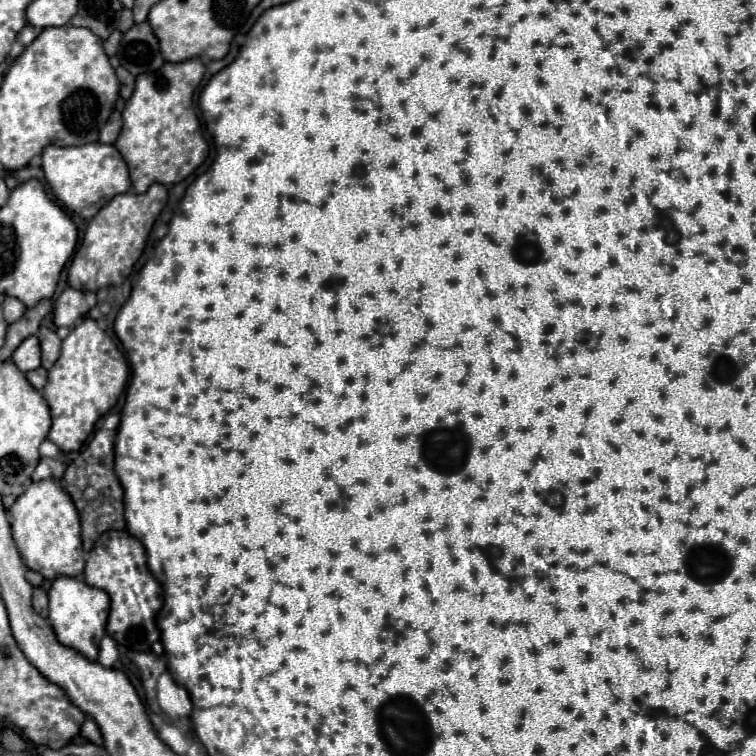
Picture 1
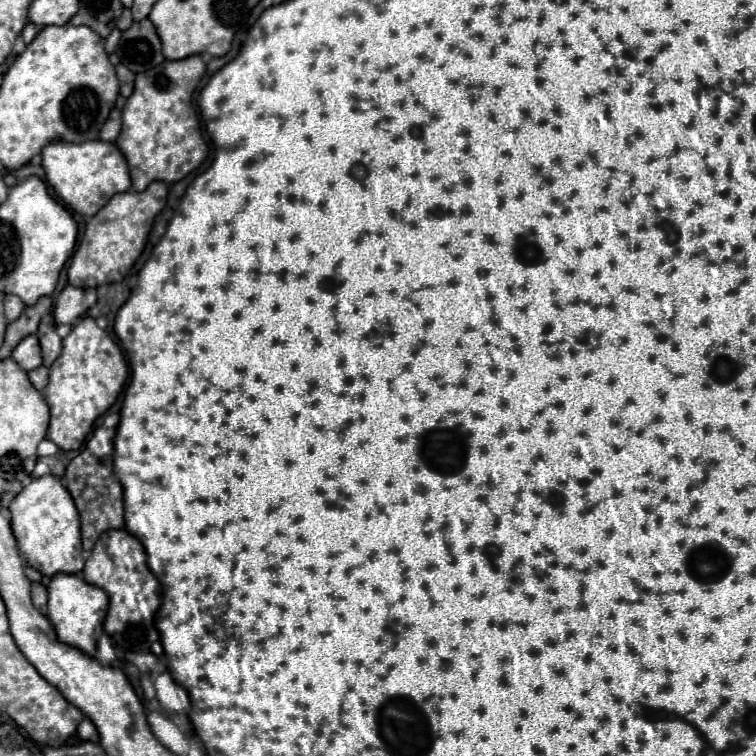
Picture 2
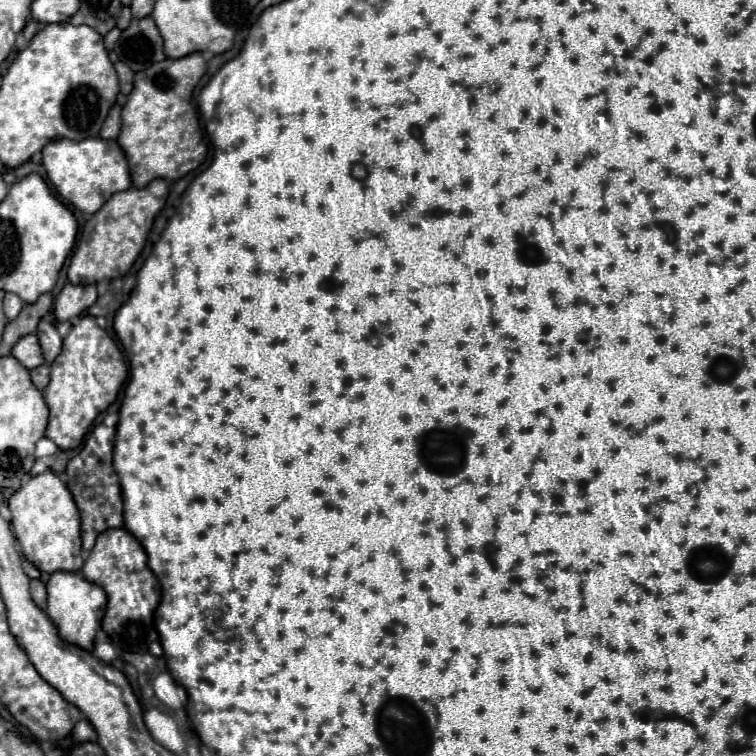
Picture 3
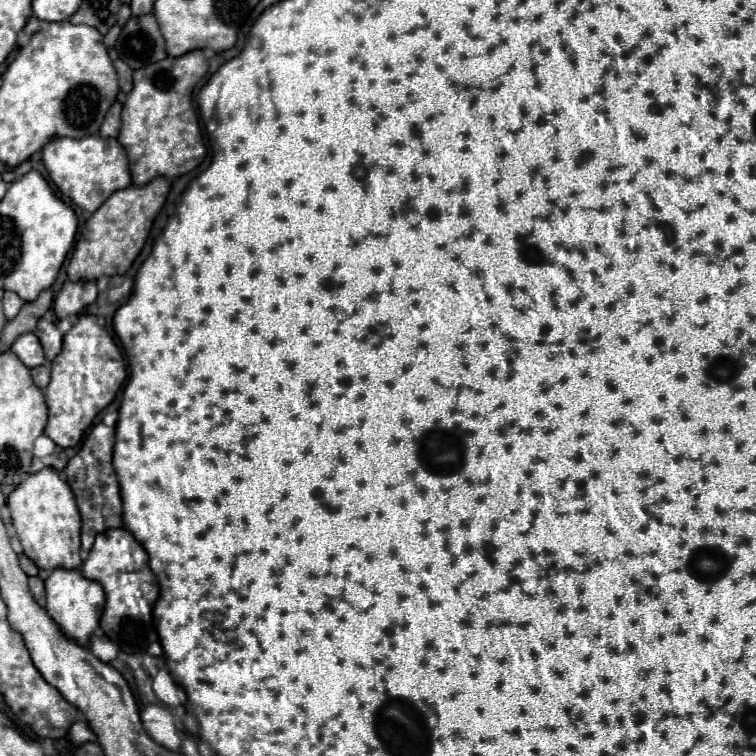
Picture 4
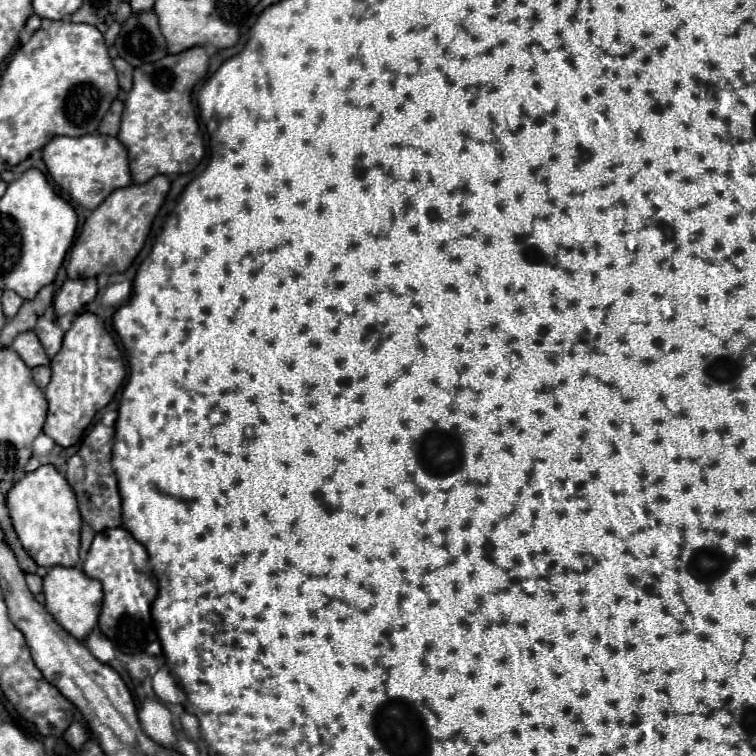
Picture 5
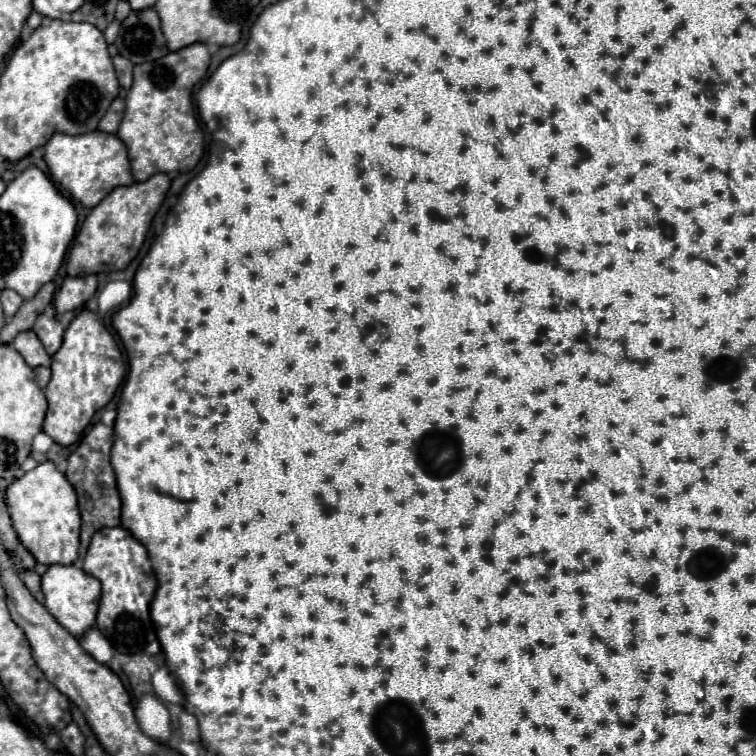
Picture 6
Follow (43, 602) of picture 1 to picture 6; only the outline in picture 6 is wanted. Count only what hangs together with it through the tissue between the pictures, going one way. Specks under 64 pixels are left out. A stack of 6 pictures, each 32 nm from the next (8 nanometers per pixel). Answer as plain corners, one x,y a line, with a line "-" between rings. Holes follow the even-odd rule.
24,570
24,572
22,572
22,580
24,580
26,588
32,592
32,596
34,596
38,602
42,602
44,596
42,596
42,588
40,588
40,576
38,576
36,572

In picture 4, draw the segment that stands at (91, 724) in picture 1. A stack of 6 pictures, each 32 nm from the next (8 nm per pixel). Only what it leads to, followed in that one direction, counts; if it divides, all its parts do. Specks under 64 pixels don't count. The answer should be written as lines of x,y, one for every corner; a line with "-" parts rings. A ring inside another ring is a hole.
82,720
82,722
76,722
76,724
70,728
68,738
78,746
78,744
82,744
82,742
95,741
96,734
94,734
92,728

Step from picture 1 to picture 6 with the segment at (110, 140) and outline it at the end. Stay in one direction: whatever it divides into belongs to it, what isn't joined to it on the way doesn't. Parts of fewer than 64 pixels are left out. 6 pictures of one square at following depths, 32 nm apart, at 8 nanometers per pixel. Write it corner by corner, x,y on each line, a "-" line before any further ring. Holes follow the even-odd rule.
116,98
116,100
110,104
106,116
100,120
98,130
100,130
100,132
108,132
108,134
116,134
116,132
118,132
118,126
120,126
120,120
122,120
122,114
124,114
124,100

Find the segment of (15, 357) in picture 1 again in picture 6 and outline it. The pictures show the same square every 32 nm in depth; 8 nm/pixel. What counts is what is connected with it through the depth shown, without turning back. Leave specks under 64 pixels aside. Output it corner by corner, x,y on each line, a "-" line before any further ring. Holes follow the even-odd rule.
26,330
26,332
20,332
12,346
22,354
22,358
26,360
28,366
36,368
36,366
50,366
50,356
46,354
42,342
38,340
38,336
32,332
32,330

